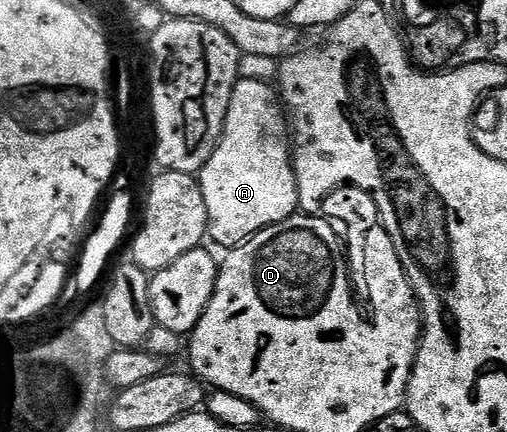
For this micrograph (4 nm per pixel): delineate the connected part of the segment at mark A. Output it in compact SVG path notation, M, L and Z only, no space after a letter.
M238 78L231 93L231 105L227 109L221 140L217 142L217 147L199 172L203 201L209 214L207 235L219 246L225 247L224 249L240 247L255 233L276 223L287 221L299 211L297 205L299 189L293 172L291 154L291 127L287 122L287 111L278 92L274 88L272 91L269 87L272 86L263 79Z

